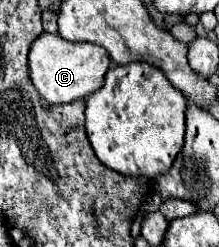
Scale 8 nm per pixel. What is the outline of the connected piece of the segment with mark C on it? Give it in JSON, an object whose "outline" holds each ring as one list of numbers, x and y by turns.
{"outline":[[43,32,29,50,29,76,37,92,49,104,67,104,77,98,87,98,103,86,105,72,111,66,111,58,103,46,87,42,69,42,59,34]]}

